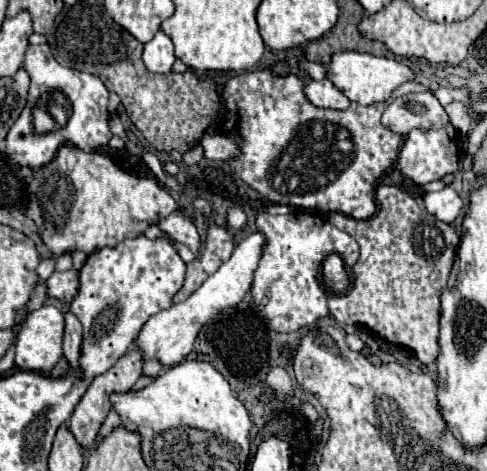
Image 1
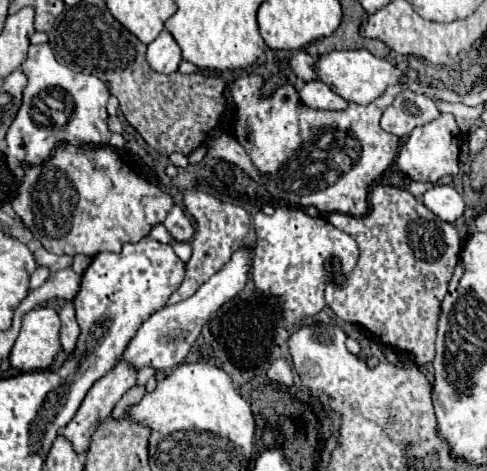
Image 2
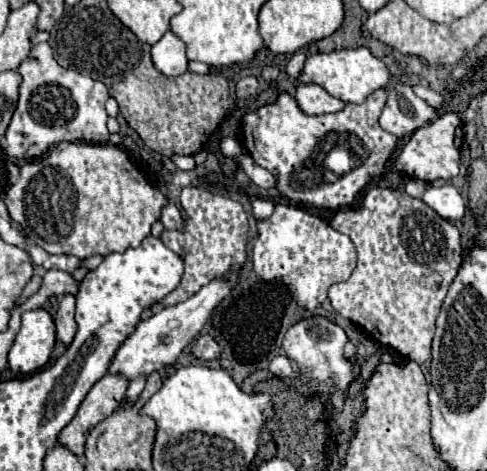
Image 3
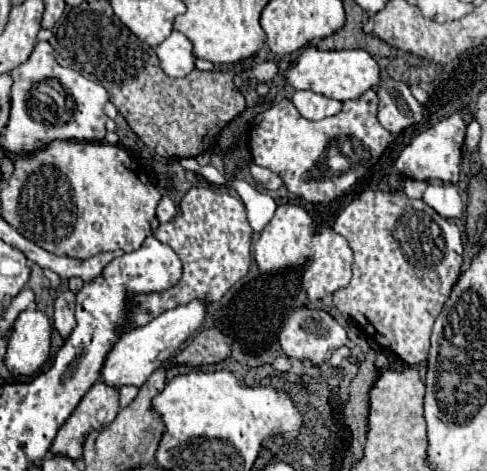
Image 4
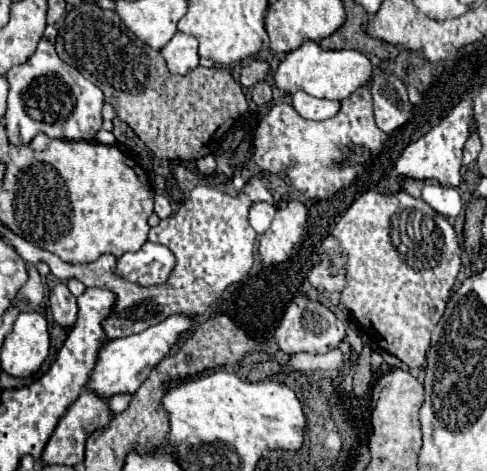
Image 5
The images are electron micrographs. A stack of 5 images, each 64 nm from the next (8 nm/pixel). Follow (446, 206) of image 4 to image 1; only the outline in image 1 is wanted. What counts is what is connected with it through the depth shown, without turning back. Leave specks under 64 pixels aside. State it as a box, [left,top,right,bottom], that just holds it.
[424,186,462,224]

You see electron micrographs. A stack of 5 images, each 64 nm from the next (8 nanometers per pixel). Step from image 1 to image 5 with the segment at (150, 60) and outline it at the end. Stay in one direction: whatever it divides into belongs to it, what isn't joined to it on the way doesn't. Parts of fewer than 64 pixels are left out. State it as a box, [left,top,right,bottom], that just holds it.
[162,32,198,74]

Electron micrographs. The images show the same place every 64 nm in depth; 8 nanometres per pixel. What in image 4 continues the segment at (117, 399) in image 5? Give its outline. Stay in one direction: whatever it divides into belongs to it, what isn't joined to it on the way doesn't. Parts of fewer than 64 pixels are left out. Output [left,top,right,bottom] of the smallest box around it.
[118,386,138,408]

